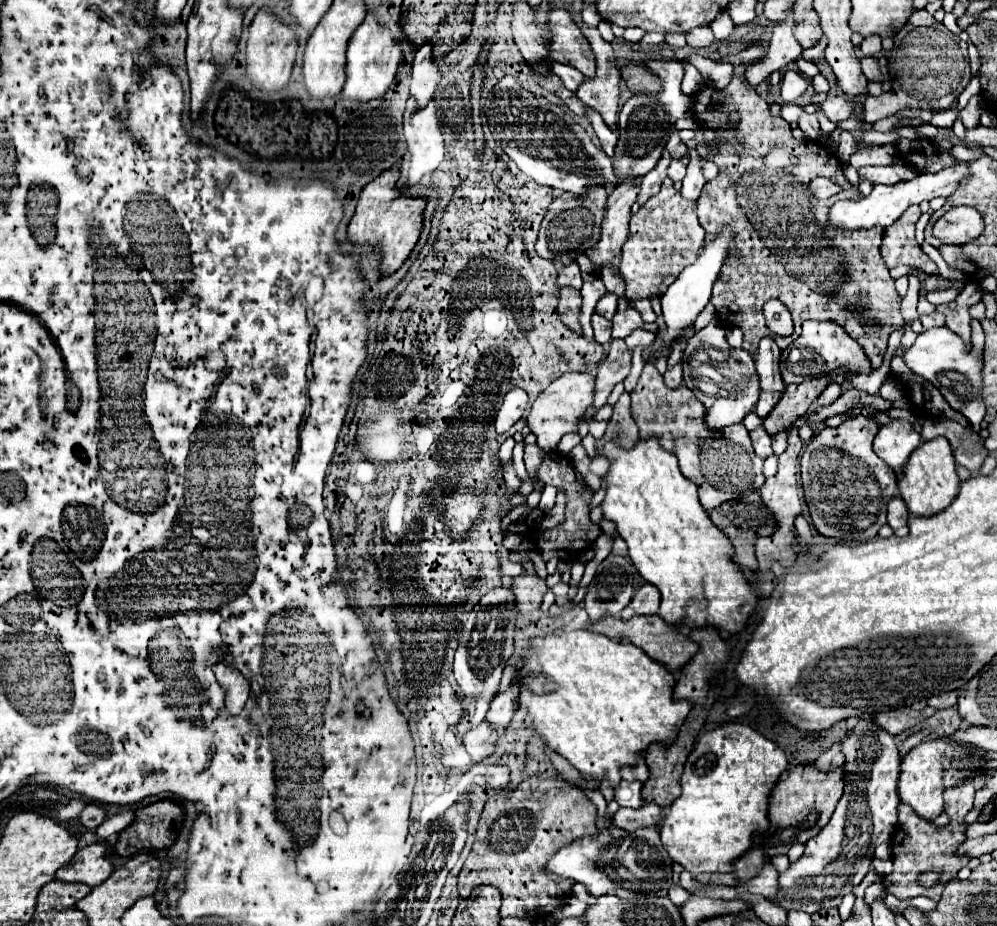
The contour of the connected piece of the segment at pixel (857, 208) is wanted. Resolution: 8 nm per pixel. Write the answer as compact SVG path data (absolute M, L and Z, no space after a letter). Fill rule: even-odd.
M958 164L954 168L946 168L938 174L918 174L916 178L912 180L906 180L906 182L900 182L900 184L892 184L892 186L880 186L876 184L872 188L872 192L868 196L864 196L862 192L858 194L860 198L850 198L850 200L838 200L832 208L830 208L830 214L828 214L828 226L832 228L840 228L840 230L860 230L860 228L874 228L874 226L880 226L880 228L888 228L890 224L894 224L902 212L912 206L912 204L922 204L922 202L928 202L936 196L950 196L958 182L968 176L968 170Z

